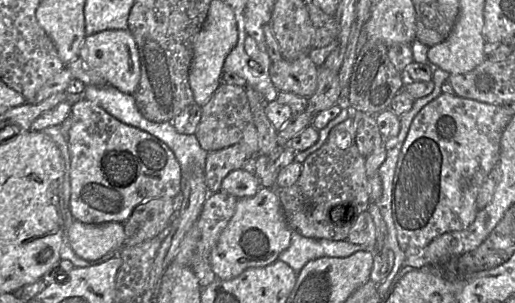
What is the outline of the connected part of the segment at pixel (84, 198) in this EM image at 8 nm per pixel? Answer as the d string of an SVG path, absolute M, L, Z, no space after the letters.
M83 98L71 105L73 124L67 136L70 153L71 196L68 204L74 221L88 224L124 223L141 203L158 198L175 198L181 192L181 166L173 151L152 134L127 125L96 103Z

